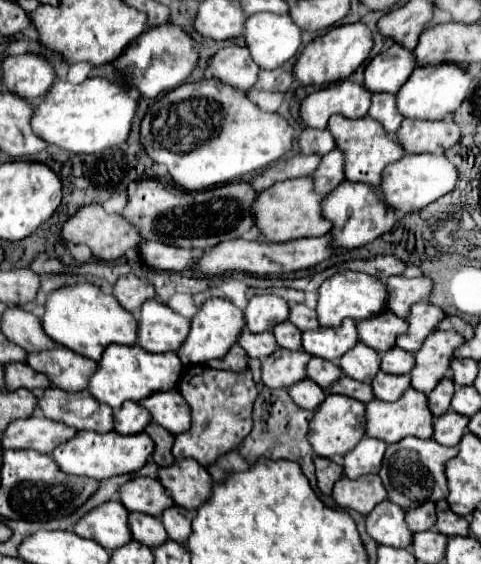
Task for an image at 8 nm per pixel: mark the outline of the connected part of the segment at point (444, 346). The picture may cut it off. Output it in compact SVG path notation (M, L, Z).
M432 331L422 347L414 353L414 369L410 371L412 387L422 393L430 393L436 383L448 371L452 351L464 343L464 337L456 331Z

